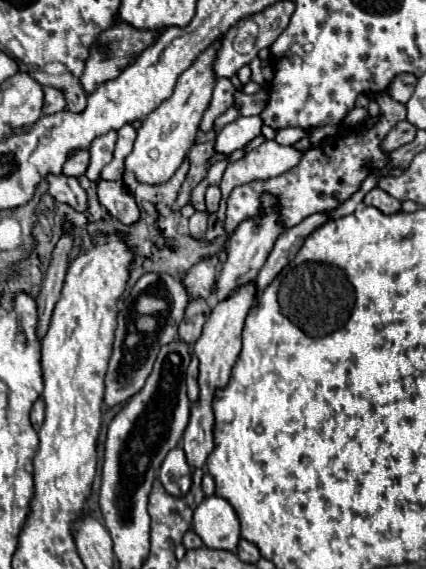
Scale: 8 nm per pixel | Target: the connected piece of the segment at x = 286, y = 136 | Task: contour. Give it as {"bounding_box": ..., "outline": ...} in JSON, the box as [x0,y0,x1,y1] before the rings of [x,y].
{"bounding_box":[276,127,306,145],"outline":[[[292,127],[280,129],[280,131],[276,133],[276,143],[280,143],[280,145],[292,145],[292,143],[300,141],[304,135],[306,135],[306,133],[304,133],[302,129],[292,129]]]}

